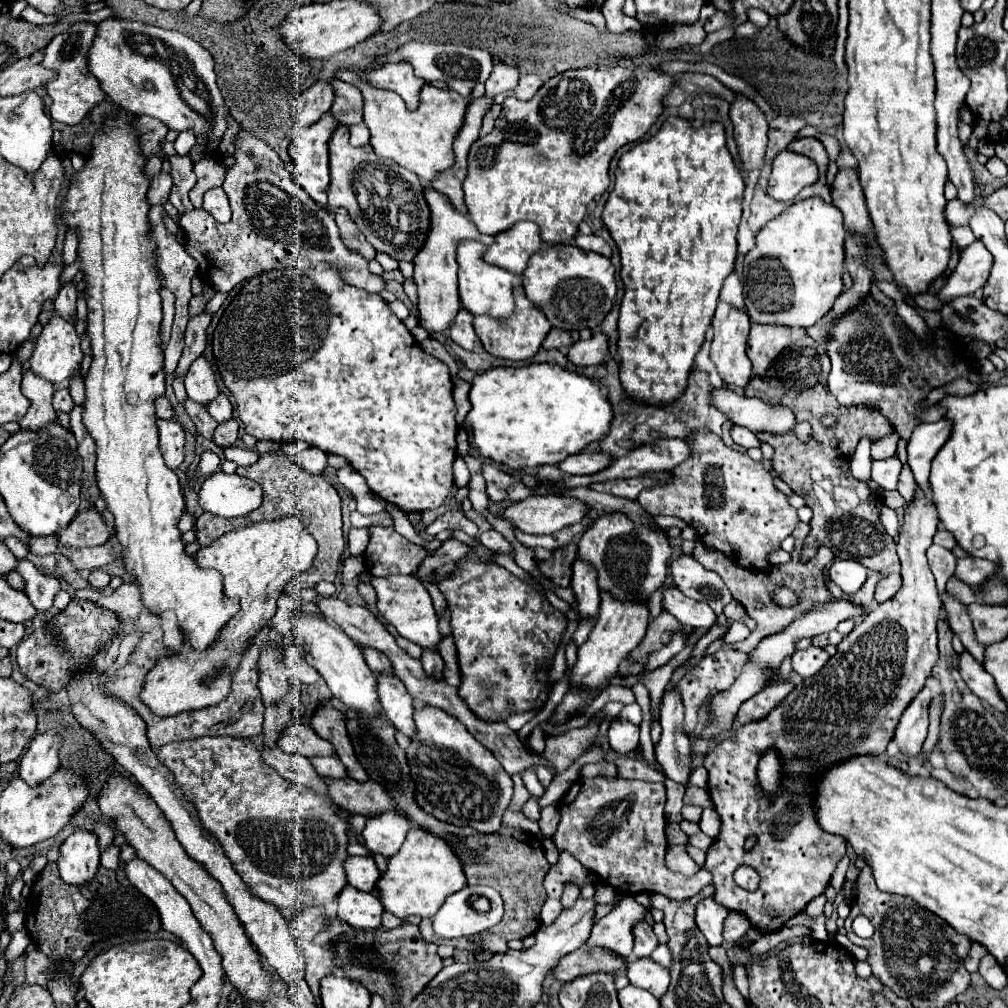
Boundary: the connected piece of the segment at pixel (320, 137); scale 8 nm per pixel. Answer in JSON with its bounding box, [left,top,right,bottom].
[290,115,340,207]

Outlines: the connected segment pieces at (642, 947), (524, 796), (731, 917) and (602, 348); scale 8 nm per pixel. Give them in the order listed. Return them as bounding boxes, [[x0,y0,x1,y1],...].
[[634,921,658,957],[508,774,530,811],[724,911,750,943],[568,333,608,367]]

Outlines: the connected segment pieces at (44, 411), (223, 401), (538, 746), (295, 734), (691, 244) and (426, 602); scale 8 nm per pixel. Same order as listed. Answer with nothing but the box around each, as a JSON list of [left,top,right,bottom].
[[20,371,56,431],[208,395,232,423],[528,727,544,755],[276,723,336,757],[602,117,744,403],[370,575,442,647]]

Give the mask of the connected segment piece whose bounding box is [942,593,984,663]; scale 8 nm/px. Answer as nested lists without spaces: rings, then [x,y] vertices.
[[[944,593],[942,603],[944,603],[944,609],[948,613],[948,625],[950,625],[952,633],[956,637],[960,637],[962,645],[966,647],[966,651],[978,663],[982,663],[984,661],[984,647],[976,641],[976,635],[974,635],[974,629],[972,629],[972,621],[970,621],[970,617],[966,613],[966,607],[958,599],[948,595],[948,593]]]

